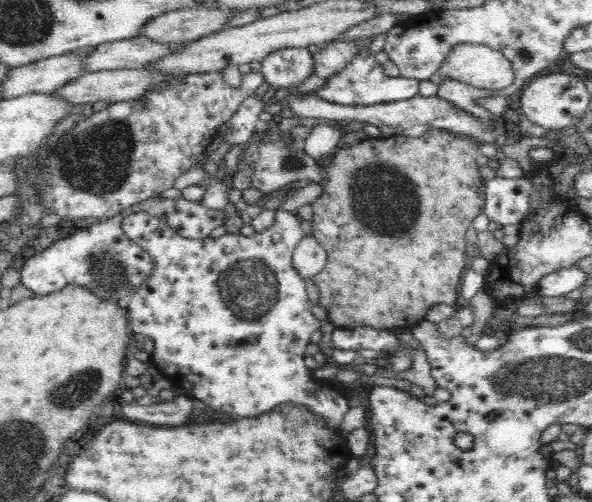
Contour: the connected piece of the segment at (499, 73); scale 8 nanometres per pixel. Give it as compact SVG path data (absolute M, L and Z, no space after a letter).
M463 43L455 45L450 55L444 60L444 63L437 69L437 72L430 78L431 81L440 85L446 79L461 81L466 85L480 89L490 89L494 92L505 91L514 83L515 71L512 63L504 57L504 54L498 50L494 50L486 45L478 45L476 43Z

